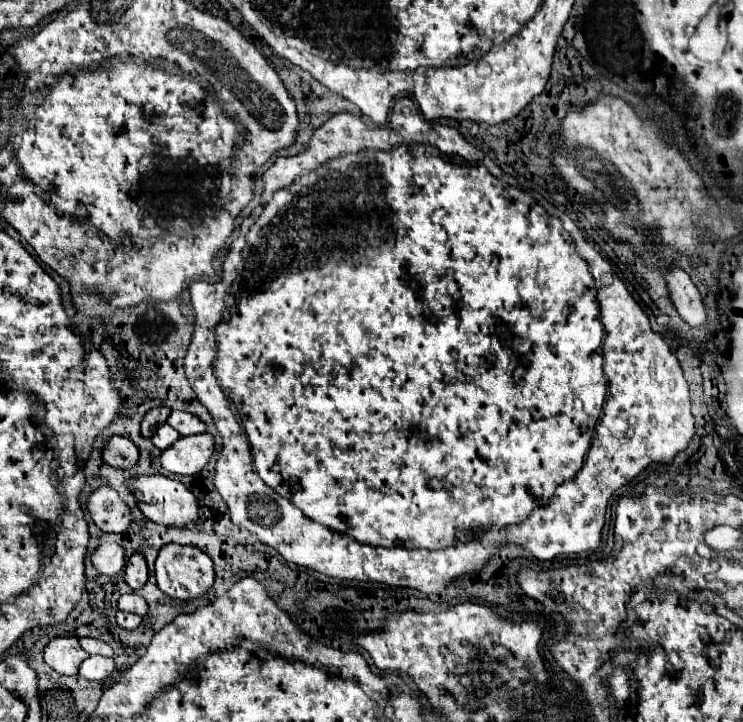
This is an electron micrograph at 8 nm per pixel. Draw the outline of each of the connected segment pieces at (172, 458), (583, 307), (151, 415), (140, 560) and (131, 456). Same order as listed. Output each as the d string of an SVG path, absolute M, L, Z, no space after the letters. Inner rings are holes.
M188 435L174 441L160 453L160 463L166 471L176 475L196 475L204 469L214 453L212 435Z
M402 97L400 101L396 101L396 105L394 105L394 109L392 109L392 117L390 117L390 121L388 121L388 125L384 125L384 127L376 127L376 125L368 125L366 121L362 121L360 117L354 117L354 115L350 115L350 113L336 113L336 115L332 115L324 125L320 125L316 131L314 131L314 135L310 137L310 143L308 143L308 147L302 151L302 153L298 153L298 155L294 155L294 157L278 157L266 171L264 171L264 175L262 175L262 179L264 179L264 191L262 191L262 201L264 204L268 203L271 198L272 201L266 205L266 209L264 209L264 213L260 215L260 219L252 225L252 229L250 229L250 233L248 233L248 237L246 237L246 247L242 249L242 263L240 263L240 247L234 243L234 247L230 249L230 253L226 255L226 259L224 259L224 279L222 281L218 281L218 283L208 283L208 281L196 281L196 283L192 283L190 285L190 299L192 299L192 307L194 307L194 333L192 333L192 341L190 341L190 345L188 345L188 353L186 353L186 357L184 357L184 371L186 371L186 377L188 377L188 381L190 381L190 387L194 389L194 393L196 393L196 397L198 397L198 401L208 409L208 413L212 415L212 419L214 419L214 423L216 423L216 429L218 429L218 433L220 433L220 437L222 437L222 453L220 453L220 457L218 457L218 463L216 463L216 469L214 469L214 479L212 479L212 483L214 483L214 487L218 489L218 493L222 495L222 499L226 501L226 505L228 505L228 511L230 511L230 519L232 519L232 523L234 525L238 525L238 527L242 527L242 529L246 529L246 531L250 531L250 533L254 533L264 545L270 545L270 547L274 547L286 561L290 561L290 563L296 563L296 565L302 565L302 567L308 567L308 569L314 569L314 571L318 571L318 573L324 573L324 575L328 575L328 577L338 577L338 579L350 579L350 581L378 581L378 583L386 583L386 585L390 585L390 587L410 587L410 589L418 589L418 591L422 591L422 593L426 593L426 595L430 595L430 593L434 593L434 591L442 591L444 587L446 587L446 583L450 583L454 577L458 577L460 573L476 573L476 571L480 571L490 559L492 559L492 555L494 555L494 549L500 545L500 543L516 543L516 545L522 545L524 549L528 549L532 555L534 555L534 559L538 559L538 561L548 561L548 559L552 559L554 555L560 555L560 553L566 553L566 555L570 555L570 553L582 553L582 551L588 551L588 549L596 549L598 545L600 545L600 535L602 535L602 527L604 527L604 515L606 515L606 507L608 507L608 501L610 501L610 497L614 495L614 491L618 489L618 487L622 487L622 485L626 485L626 483L630 483L634 477L638 477L650 463L664 463L664 465L670 465L672 463L672 459L680 453L680 451L684 451L686 447L688 447L688 443L692 441L692 437L694 437L694 415L692 415L692 411L690 411L690 393L688 393L688 383L686 383L686 379L684 379L684 375L682 375L682 369L680 369L680 363L678 363L678 359L674 357L674 353L670 351L670 347L666 345L666 341L658 335L658 333L654 333L652 331L652 327L650 327L650 321L648 321L648 315L642 311L642 307L634 301L634 297L628 293L628 289L624 287L624 283L618 279L618 277L614 277L614 271L612 271L612 265L608 263L608 261L604 261L602 259L602 255L584 239L584 235L582 235L582 231L576 227L576 223L568 217L568 215L564 215L562 211L548 202L542 202L542 205L538 205L538 201L536 199L532 199L532 196L519 189L516 188L512 195L510 195L510 189L508 187L504 187L504 183L500 181L500 179L496 179L496 177L492 177L490 173L488 173L488 169L482 165L482 161L484 161L484 153L480 151L480 149L476 149L474 145L470 145L456 129L452 129L452 127L446 127L446 125L440 125L440 123L436 123L436 121L426 121L424 119L424 115L420 113L420 109L418 109L418 105L410 99L410 97ZM240 263L240 267L238 267L238 275L236 275L236 279L234 279L234 283L232 283L232 287L230 287L230 291L228 291L228 283L232 281L232 277L234 277L234 271L236 271L236 265ZM222 389L228 393L228 397L230 397L230 401L232 401L232 407L234 407L234 411L236 411L236 415L238 415L238 421L236 421L236 417L234 417L234 413L232 413L232 409L230 409L230 403L226 401L226 397L224 397L224 393L222 393ZM490 527L504 527L504 529L496 529L492 528L491 530L480 533L480 531L468 531L468 529L490 529Z
M164 407L150 409L150 411L142 417L140 435L142 435L142 437L150 437L150 435L154 433L154 429L156 429L156 427L160 427L160 425L164 425L164 423L166 423L168 413L170 413L170 409L164 409Z
M134 553L128 563L126 563L126 571L124 571L124 579L128 583L130 589L140 589L146 583L148 577L148 569L146 569L146 559L142 553Z
M112 435L102 447L102 459L112 467L130 469L138 463L138 449L130 439L122 435Z

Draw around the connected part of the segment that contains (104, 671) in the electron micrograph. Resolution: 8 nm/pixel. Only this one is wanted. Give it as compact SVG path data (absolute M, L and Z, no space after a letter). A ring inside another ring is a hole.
M90 655L82 665L78 675L88 677L92 681L104 681L110 677L110 673L114 671L114 659L110 657L102 657L102 655Z

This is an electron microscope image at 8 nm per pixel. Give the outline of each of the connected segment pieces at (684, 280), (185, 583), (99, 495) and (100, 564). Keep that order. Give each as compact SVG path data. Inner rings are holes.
M676 265L670 267L666 273L666 287L670 301L674 303L676 311L688 325L698 327L706 321L706 309L702 297L686 271L682 271Z
M168 543L160 549L156 557L156 581L158 587L174 599L190 599L204 595L212 585L214 585L214 569L212 569L212 559L192 547L192 545L180 545L180 543Z
M100 487L88 497L88 513L94 523L108 533L126 533L130 527L130 509L112 487Z
M102 543L90 555L92 565L102 575L116 575L124 569L124 551L116 543Z

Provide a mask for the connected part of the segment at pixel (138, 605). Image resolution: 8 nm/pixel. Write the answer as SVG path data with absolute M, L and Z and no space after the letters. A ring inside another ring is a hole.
M136 593L122 595L122 597L118 599L118 609L120 609L120 611L136 613L136 615L140 615L140 617L144 617L144 615L146 615L146 611L148 611L146 601L144 601L140 595L136 595Z

